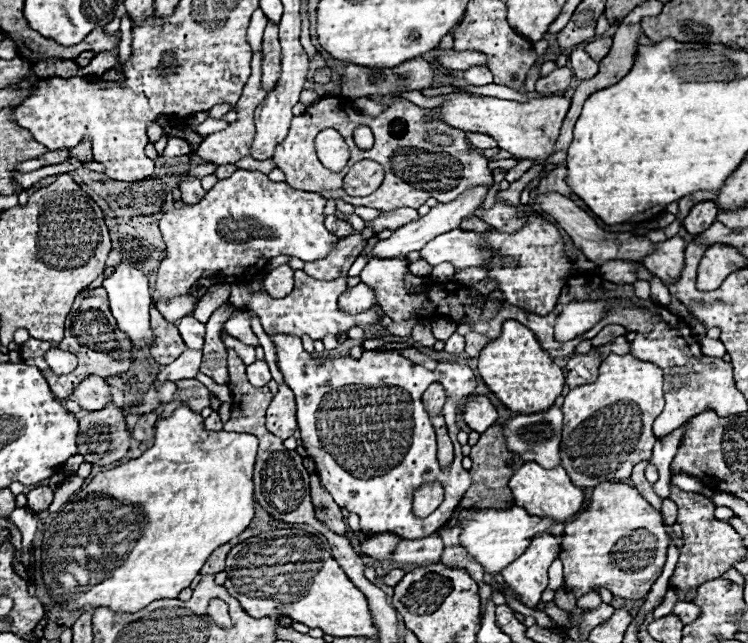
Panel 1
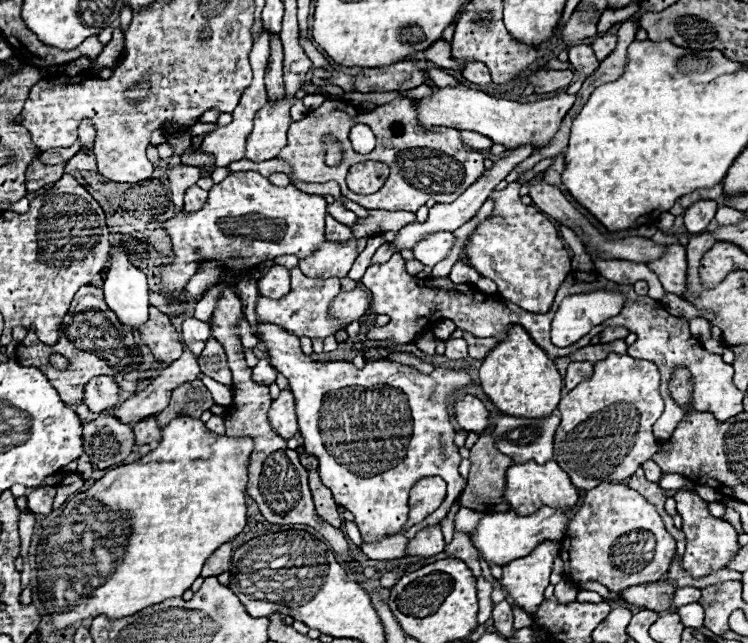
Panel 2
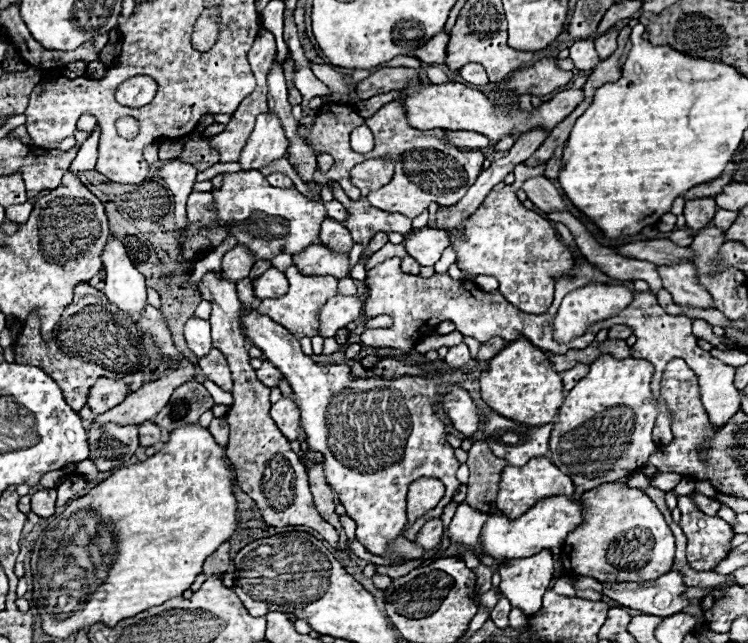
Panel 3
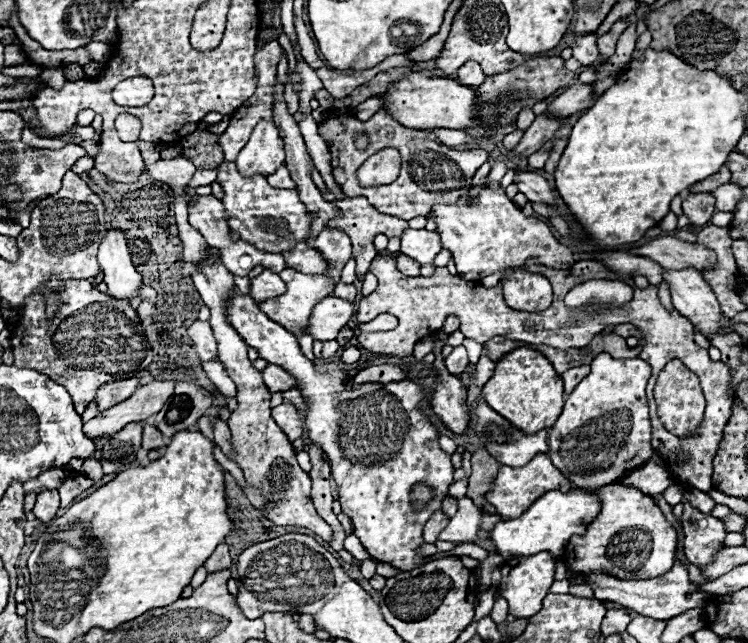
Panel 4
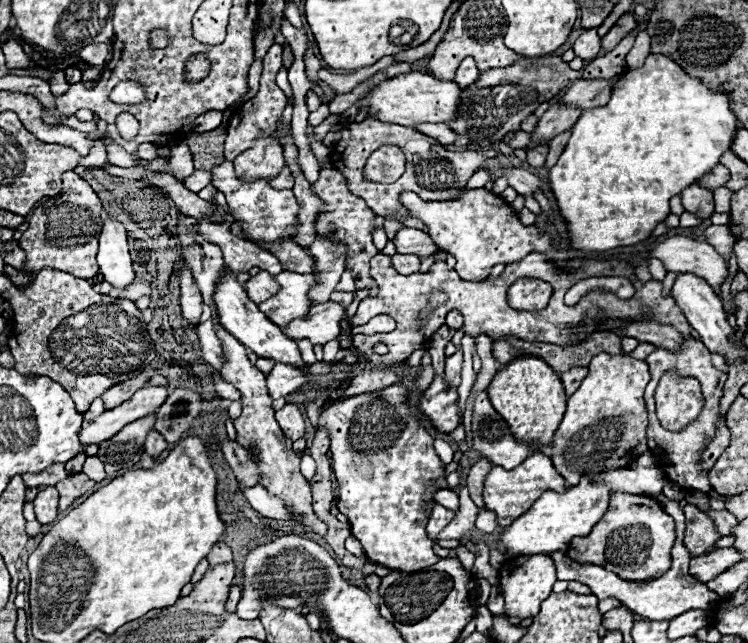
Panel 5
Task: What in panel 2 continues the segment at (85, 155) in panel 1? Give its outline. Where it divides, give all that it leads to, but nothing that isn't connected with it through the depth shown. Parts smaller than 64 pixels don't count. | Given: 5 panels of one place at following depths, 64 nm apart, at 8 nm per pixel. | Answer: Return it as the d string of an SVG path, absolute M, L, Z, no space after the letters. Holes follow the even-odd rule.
M84 120L80 126L78 126L78 134L80 134L80 140L82 140L82 146L90 146L94 142L94 124L90 120Z

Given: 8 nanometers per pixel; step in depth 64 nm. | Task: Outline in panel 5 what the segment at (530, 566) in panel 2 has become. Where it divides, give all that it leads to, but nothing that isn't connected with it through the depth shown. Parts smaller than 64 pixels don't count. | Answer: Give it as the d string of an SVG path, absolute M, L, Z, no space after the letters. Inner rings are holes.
M546 554L534 556L514 556L506 560L500 568L500 590L506 602L506 616L532 618L540 612L540 604L552 594L552 584L556 582L554 564Z

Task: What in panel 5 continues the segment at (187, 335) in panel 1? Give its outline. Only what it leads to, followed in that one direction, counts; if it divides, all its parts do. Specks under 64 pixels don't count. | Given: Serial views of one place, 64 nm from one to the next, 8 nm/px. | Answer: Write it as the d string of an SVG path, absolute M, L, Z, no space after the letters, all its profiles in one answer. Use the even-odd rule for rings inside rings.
M206 320L202 324L196 326L196 334L200 340L200 350L202 350L202 358L214 366L216 370L220 370L224 366L224 350L220 344L220 338L214 330L214 322Z

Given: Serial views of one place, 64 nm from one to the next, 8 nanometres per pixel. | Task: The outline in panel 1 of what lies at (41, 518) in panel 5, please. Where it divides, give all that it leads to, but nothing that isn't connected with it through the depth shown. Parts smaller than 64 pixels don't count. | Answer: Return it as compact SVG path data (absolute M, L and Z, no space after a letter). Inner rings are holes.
M38 486L32 492L28 492L28 508L34 512L44 512L48 510L50 502L52 502L54 490L48 486Z

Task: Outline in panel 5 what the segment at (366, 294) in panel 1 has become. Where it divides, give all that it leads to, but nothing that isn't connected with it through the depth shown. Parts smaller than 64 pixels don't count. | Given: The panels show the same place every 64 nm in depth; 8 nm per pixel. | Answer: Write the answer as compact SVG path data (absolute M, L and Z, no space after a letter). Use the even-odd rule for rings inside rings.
M336 302L312 306L306 318L296 318L290 326L284 326L284 334L294 340L310 340L312 346L336 340L340 334L340 320L346 318L346 308Z

